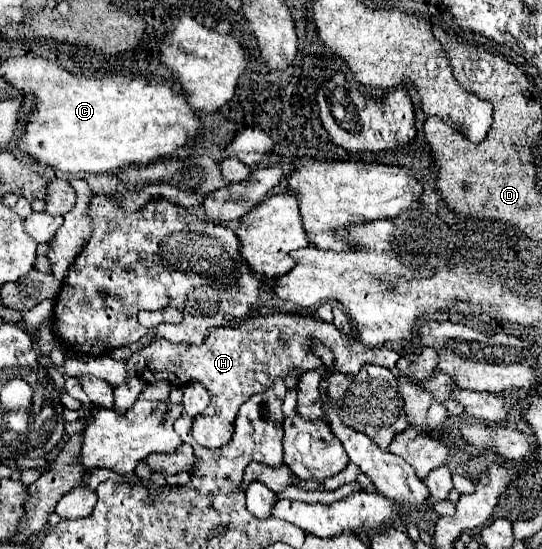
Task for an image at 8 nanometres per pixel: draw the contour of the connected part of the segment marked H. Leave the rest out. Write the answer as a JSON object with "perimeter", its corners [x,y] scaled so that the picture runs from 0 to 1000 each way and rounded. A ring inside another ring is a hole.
{"perimeter":[[[494,570],[469,574],[439,592],[399,596],[369,628],[314,625],[288,614],[277,628],[262,632],[232,654],[240,687],[258,687],[269,698],[306,694],[321,705],[339,698],[369,698],[387,716],[384,741],[354,767],[358,800],[380,818],[406,818],[428,803],[432,767],[446,734],[469,716],[483,716],[506,701],[506,690],[528,687],[539,672],[576,676],[594,672],[594,654],[572,639],[572,625],[587,621],[616,643],[616,676],[661,679],[672,665],[701,665],[723,672],[738,647],[716,632],[675,632],[653,614],[638,614],[613,588],[587,585],[542,570]],[[295,683],[295,687],[292,687]],[[336,698],[336,701],[332,701]]]}

